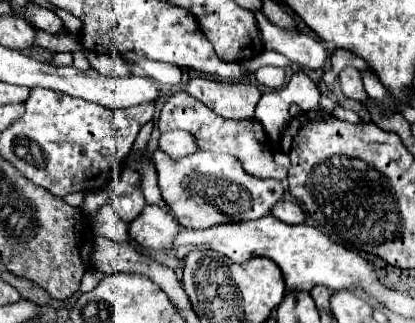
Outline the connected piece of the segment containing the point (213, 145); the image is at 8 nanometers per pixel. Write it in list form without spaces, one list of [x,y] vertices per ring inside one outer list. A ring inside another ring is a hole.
[[[178,91],[174,95],[168,97],[168,101],[162,107],[160,113],[160,131],[170,131],[170,129],[182,129],[188,131],[196,137],[196,143],[200,149],[212,151],[212,153],[228,153],[234,155],[242,167],[246,169],[246,173],[254,175],[254,177],[272,177],[272,179],[286,179],[286,169],[278,167],[274,163],[274,155],[268,143],[268,137],[262,129],[262,125],[256,119],[250,121],[232,121],[232,119],[224,119],[220,115],[216,115],[212,109],[208,109],[204,103],[200,103],[198,99],[194,99],[192,95],[188,95],[186,91]]]

